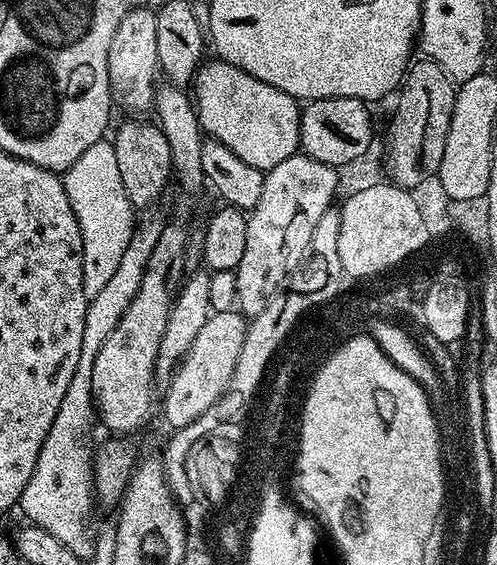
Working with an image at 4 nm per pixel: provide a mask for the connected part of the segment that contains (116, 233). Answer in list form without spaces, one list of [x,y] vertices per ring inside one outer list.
[[[111,140],[86,147],[86,151],[82,151],[63,174],[62,180],[82,231],[82,291],[91,299],[106,288],[107,281],[118,268],[122,254],[138,228],[138,213],[132,208],[130,199],[126,199],[126,187],[122,187],[122,174],[118,171],[118,155],[114,155]]]

